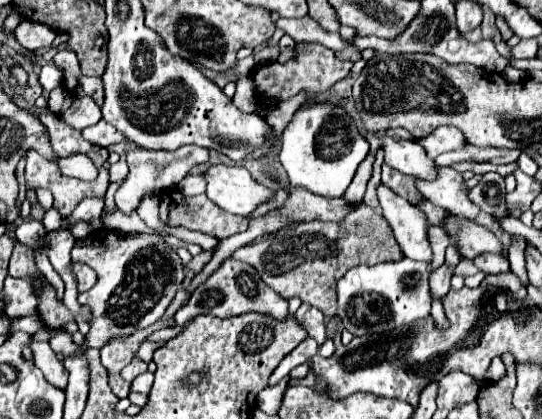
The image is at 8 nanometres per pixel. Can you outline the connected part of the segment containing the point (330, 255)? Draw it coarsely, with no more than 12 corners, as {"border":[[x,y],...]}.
{"border":[[382,209],[302,221],[232,253],[284,299],[336,313],[330,283],[402,259]]}

